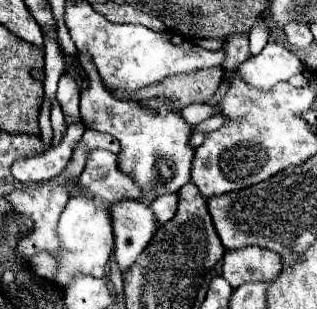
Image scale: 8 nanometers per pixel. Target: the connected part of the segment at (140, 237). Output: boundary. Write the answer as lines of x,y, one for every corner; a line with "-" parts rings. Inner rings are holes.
123,200
111,206
111,218
115,234
115,260
119,272
123,274
123,270
137,260
137,256
157,234
159,224
151,206
137,200

